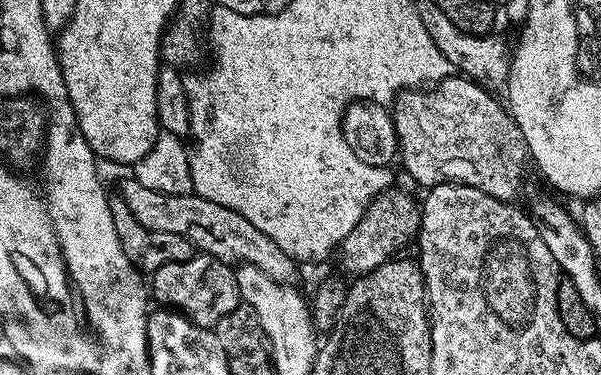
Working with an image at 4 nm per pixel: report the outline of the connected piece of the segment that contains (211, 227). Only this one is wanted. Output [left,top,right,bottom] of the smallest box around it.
[120,178,296,284]

